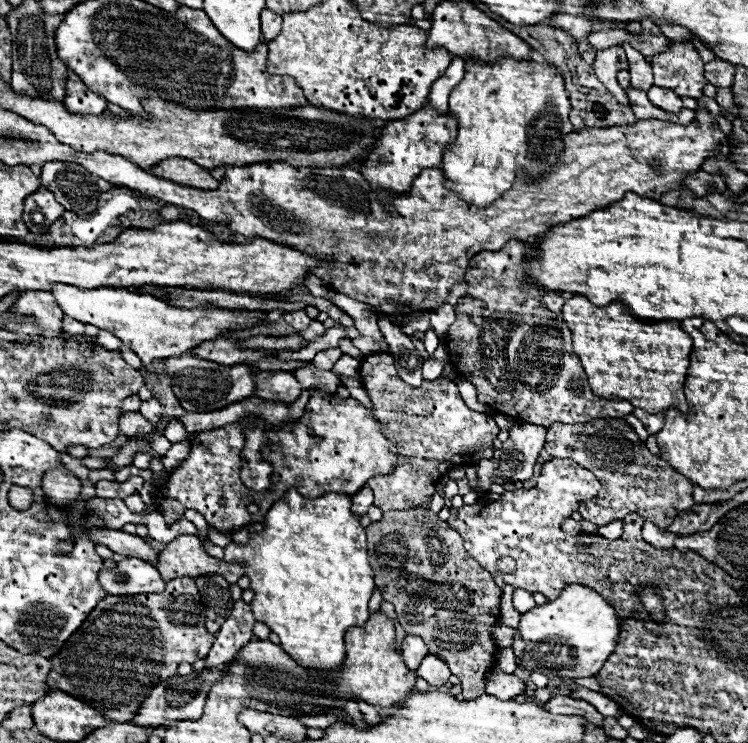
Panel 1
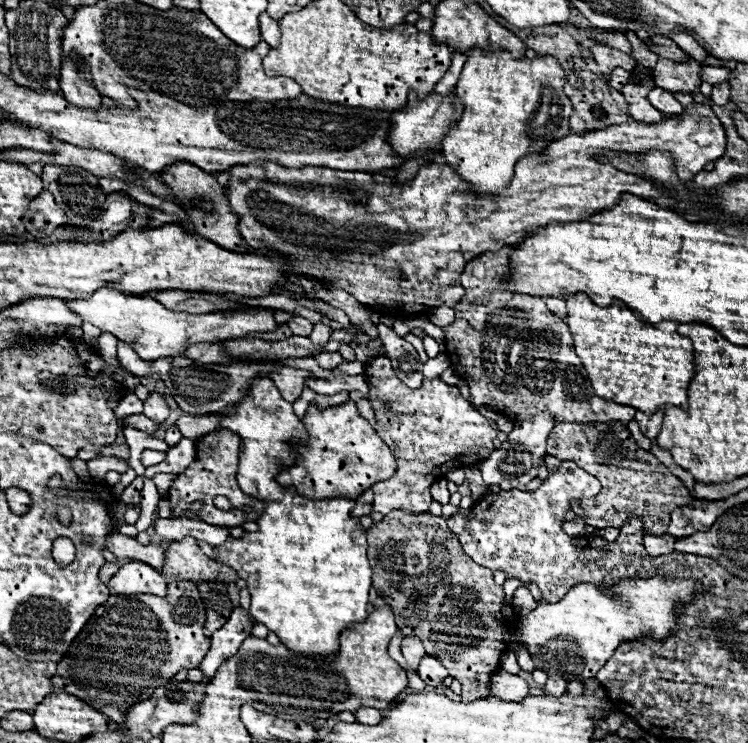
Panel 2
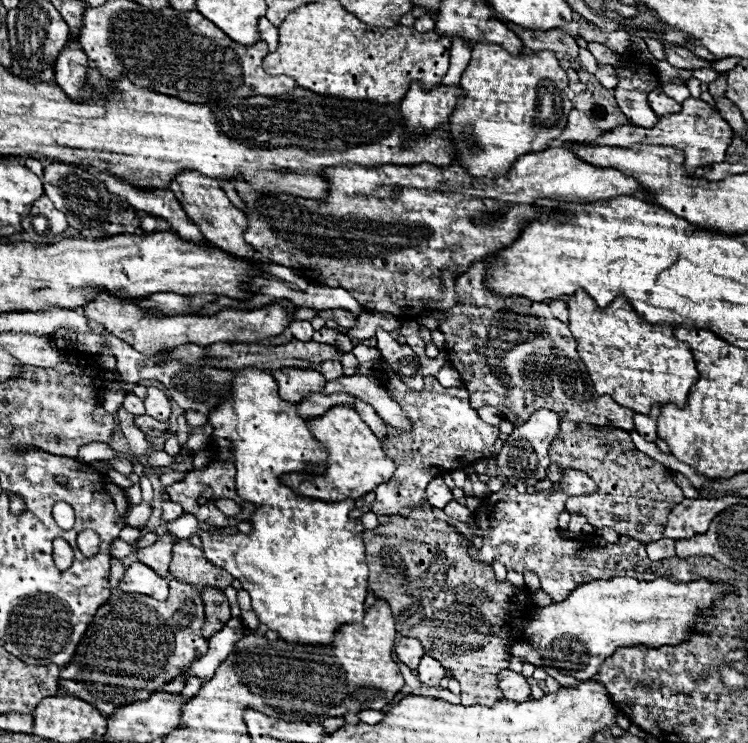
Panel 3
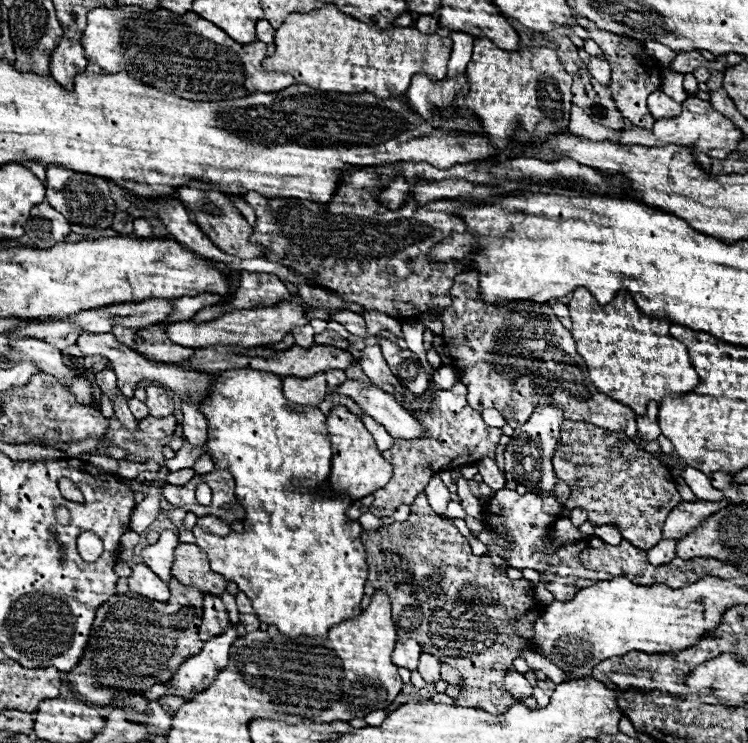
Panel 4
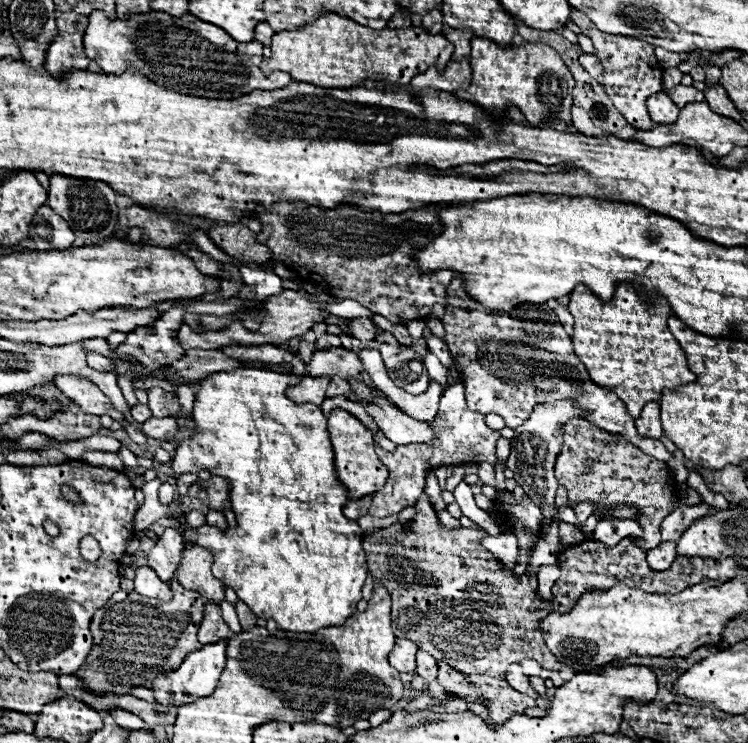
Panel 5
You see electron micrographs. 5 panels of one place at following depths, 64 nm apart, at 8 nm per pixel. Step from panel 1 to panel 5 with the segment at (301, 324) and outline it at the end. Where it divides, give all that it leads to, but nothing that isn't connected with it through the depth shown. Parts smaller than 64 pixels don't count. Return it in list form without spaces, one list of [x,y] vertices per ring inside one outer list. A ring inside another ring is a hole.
[[[308,330],[308,332],[306,332],[304,336],[300,336],[298,340],[300,340],[300,344],[298,344],[300,358],[308,362],[308,360],[310,360],[310,356],[312,356],[312,352],[316,350],[316,344],[314,344],[314,342],[316,342],[316,334],[314,334],[312,330]]]

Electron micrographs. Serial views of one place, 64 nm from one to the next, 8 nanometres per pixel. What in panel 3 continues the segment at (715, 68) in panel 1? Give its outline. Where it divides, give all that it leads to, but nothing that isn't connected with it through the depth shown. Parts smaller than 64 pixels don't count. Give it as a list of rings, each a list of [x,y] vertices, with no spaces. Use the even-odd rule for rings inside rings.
[[[698,68],[698,70],[694,70],[694,78],[698,78],[700,82],[706,82],[706,84],[716,80],[718,76],[724,76],[724,74],[718,72],[718,70],[712,70],[712,68]]]

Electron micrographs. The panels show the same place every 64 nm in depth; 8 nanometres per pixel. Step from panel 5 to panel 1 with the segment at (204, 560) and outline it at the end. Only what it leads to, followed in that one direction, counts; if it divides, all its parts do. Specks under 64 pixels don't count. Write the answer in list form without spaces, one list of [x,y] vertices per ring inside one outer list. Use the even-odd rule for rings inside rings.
[[[180,534],[170,544],[166,544],[156,562],[158,572],[164,580],[174,580],[176,576],[206,576],[206,574],[230,574],[230,564],[218,558],[212,558],[204,552],[202,542],[196,536]]]

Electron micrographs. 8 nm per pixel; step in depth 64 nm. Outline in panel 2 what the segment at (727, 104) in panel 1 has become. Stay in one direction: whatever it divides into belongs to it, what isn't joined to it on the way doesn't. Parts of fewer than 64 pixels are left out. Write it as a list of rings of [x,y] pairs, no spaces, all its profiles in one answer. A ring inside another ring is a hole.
[[[714,84],[712,102],[718,104],[718,106],[730,104],[730,86],[728,86],[728,84]]]

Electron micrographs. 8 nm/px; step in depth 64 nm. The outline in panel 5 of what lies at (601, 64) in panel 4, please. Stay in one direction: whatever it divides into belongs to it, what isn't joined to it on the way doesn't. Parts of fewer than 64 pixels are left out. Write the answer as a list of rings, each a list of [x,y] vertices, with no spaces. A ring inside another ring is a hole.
[[[580,54],[580,64],[582,64],[596,80],[600,80],[600,76],[604,74],[604,68],[600,66],[600,62],[596,60],[594,54]]]

